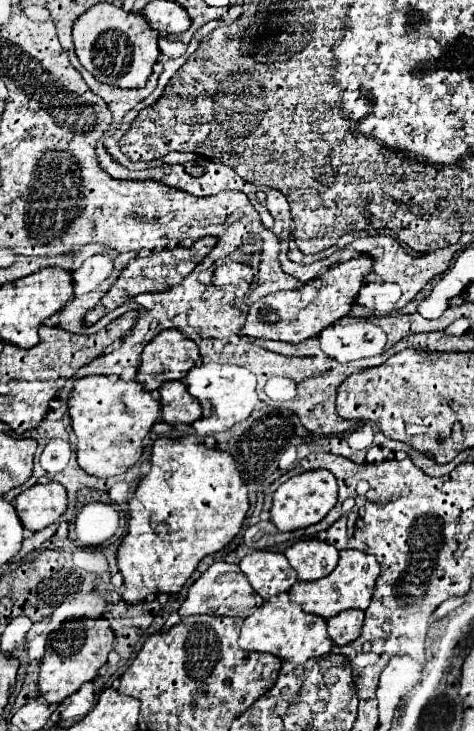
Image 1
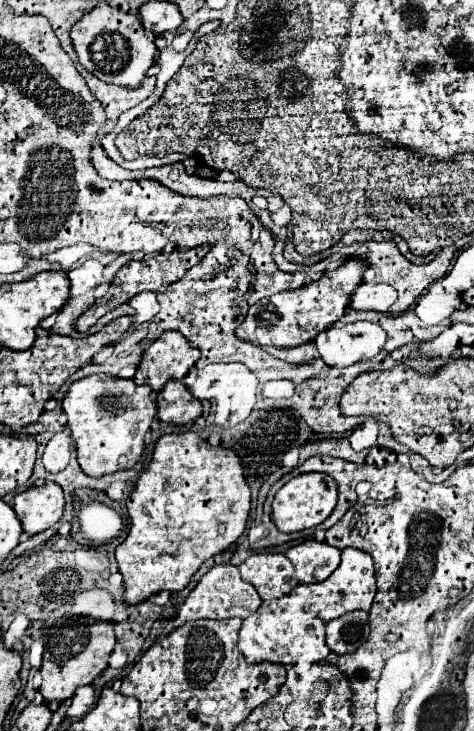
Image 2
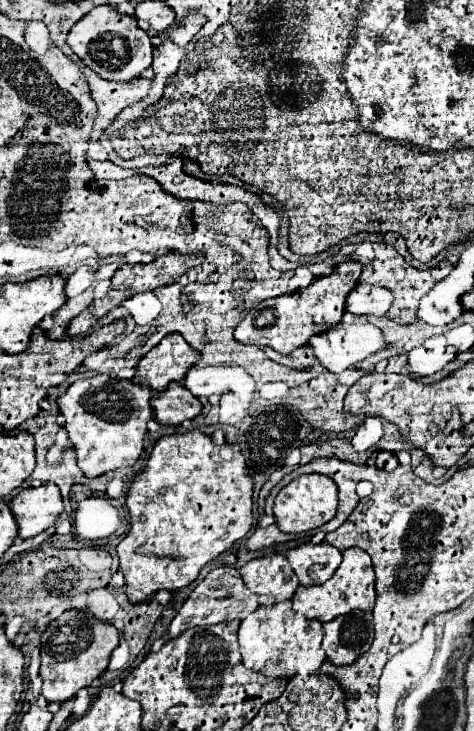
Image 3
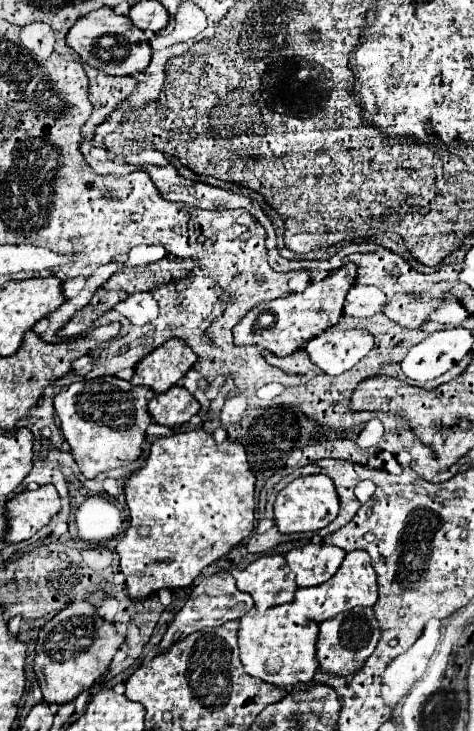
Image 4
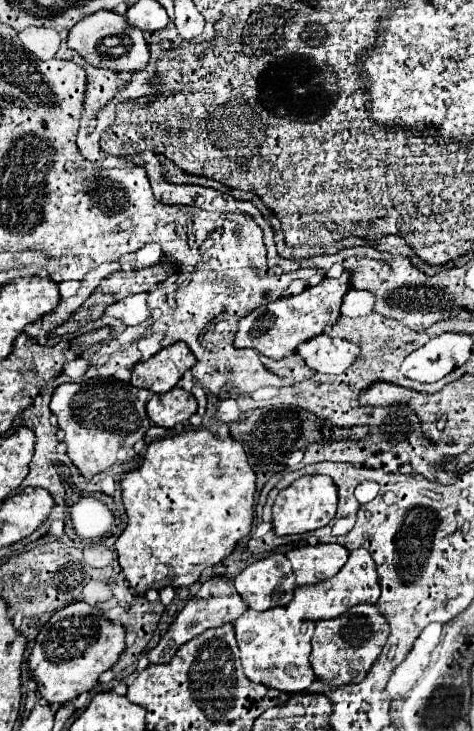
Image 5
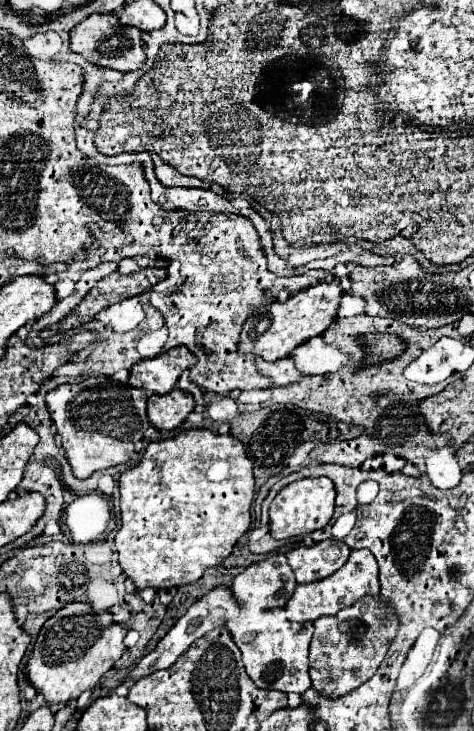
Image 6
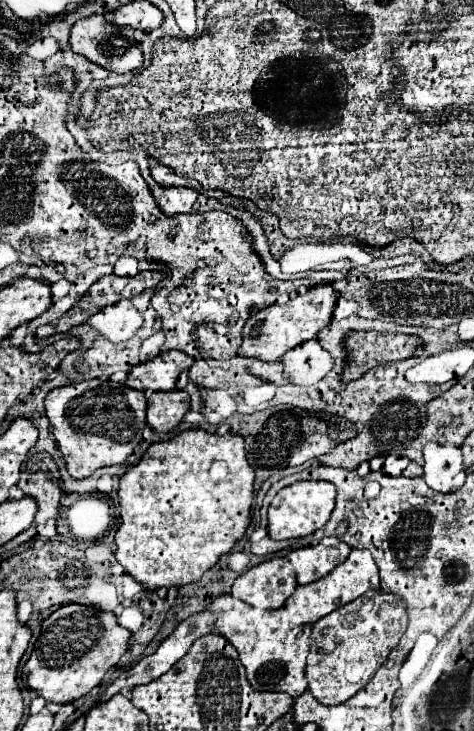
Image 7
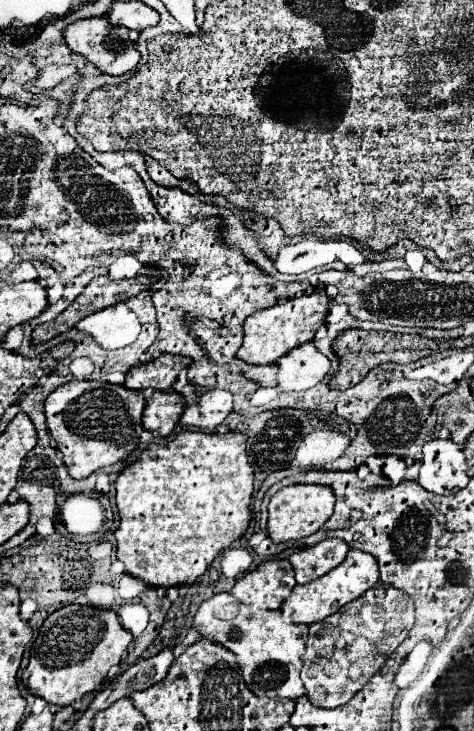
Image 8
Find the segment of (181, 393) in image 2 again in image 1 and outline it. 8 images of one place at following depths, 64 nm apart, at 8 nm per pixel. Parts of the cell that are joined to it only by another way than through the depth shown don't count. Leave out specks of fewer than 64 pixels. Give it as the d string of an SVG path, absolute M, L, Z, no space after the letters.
M164 382L160 388L160 404L162 404L162 420L178 426L190 426L198 418L202 418L200 402L188 392L182 382Z

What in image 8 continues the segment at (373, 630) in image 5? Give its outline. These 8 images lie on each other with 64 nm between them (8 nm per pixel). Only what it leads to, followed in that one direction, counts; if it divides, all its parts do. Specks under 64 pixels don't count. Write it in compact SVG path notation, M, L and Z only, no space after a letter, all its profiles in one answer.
M382 582L364 592L360 600L354 600L322 622L312 624L302 666L302 682L310 702L318 708L346 704L382 668L386 658L406 638L412 624L412 598Z

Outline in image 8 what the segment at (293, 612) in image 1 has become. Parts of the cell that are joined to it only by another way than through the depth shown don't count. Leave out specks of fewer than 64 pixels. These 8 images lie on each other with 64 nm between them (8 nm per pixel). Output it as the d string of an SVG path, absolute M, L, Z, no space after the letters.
M216 594L210 600L206 600L196 616L194 616L194 624L192 628L196 628L200 632L202 638L212 638L214 642L226 646L228 650L232 650L238 658L238 666L244 674L244 680L248 684L248 688L256 694L256 696L266 696L266 698L300 698L304 694L304 684L300 678L300 670L304 664L304 652L306 652L306 640L308 640L308 626L304 624L292 624L284 618L284 614L280 610L266 610L266 608L258 608L258 606L248 606L242 604L230 596L230 594Z

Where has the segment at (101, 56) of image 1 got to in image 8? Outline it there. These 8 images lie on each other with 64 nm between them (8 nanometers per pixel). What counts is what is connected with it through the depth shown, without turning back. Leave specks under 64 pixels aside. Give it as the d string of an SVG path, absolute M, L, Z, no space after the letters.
M106 16L76 20L64 32L66 32L64 38L66 38L68 48L72 52L76 52L76 54L82 54L88 62L92 62L104 74L122 76L122 74L134 70L138 66L138 62L140 62L140 52L136 50L134 42L130 40L130 30L128 28L122 28L122 26L112 26L106 20Z

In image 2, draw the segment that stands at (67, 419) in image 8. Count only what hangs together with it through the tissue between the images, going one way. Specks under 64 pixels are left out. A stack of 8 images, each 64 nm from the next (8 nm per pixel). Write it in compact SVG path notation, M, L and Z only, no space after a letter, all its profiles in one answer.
M92 374L82 380L72 382L62 408L68 416L68 428L72 432L72 438L76 440L76 452L78 452L78 464L80 468L94 478L114 474L120 470L130 470L142 456L144 450L144 436L150 432L150 424L156 418L156 400L152 398L152 388L146 384L134 384L134 380L122 380L122 378L110 378L102 374Z

